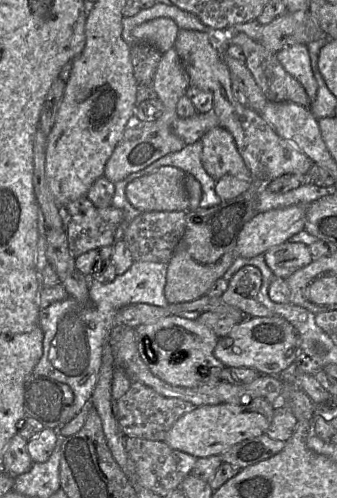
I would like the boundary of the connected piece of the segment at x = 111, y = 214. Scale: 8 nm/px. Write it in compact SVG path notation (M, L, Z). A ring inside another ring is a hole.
M113 206L90 208L83 214L67 216L66 234L70 253L76 258L90 250L113 245L123 219L123 210Z

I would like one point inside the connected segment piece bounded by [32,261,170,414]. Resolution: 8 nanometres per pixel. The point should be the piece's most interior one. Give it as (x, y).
(75, 334)

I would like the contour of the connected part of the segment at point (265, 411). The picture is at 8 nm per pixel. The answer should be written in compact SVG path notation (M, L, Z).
M254 398L249 403L202 405L181 416L168 431L165 443L173 449L196 458L220 455L223 451L249 438L266 434L275 407L265 398Z

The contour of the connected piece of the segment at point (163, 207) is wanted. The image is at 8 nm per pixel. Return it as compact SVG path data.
M163 166L136 178L126 187L129 202L141 212L188 211L188 173L175 166Z

